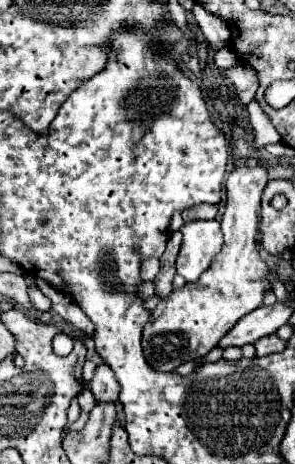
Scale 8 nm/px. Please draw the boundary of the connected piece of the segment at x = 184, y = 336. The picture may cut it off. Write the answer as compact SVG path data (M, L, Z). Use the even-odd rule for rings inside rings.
M237 167L227 177L227 207L221 219L221 253L195 283L185 283L183 287L173 289L169 297L161 299L143 329L143 353L153 369L173 371L185 361L207 355L243 315L263 305L267 291L273 291L269 281L271 269L259 257L255 241L259 227L257 211L261 207L265 183L267 171L263 167Z

